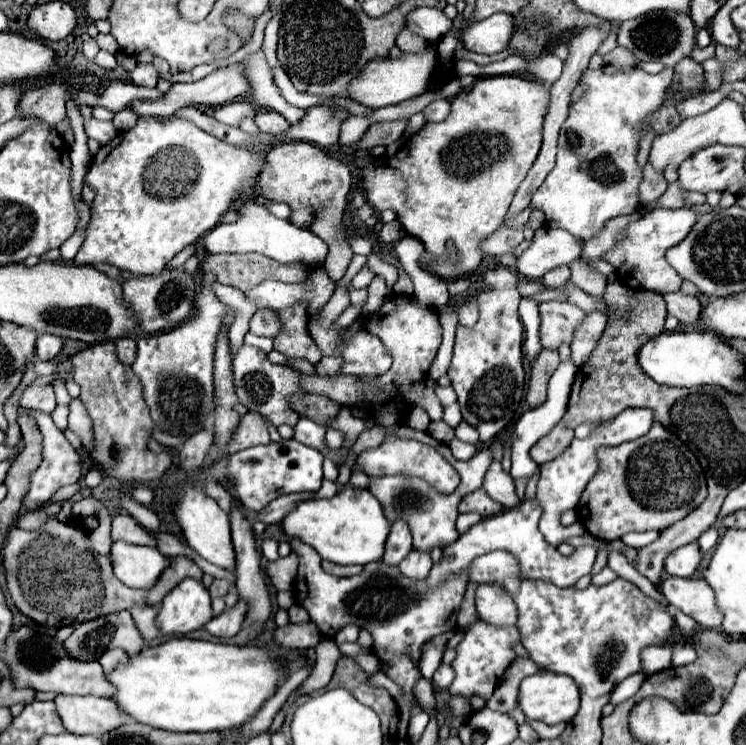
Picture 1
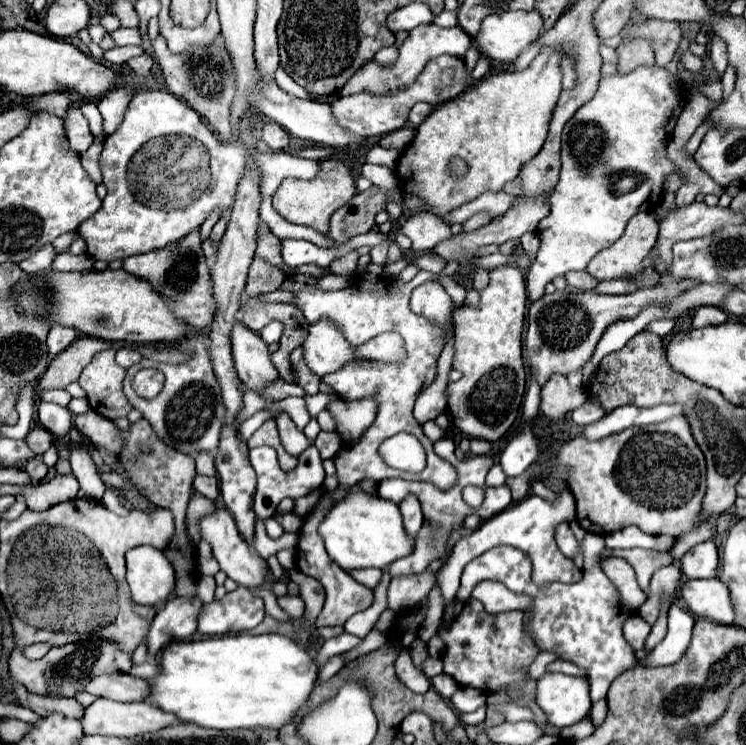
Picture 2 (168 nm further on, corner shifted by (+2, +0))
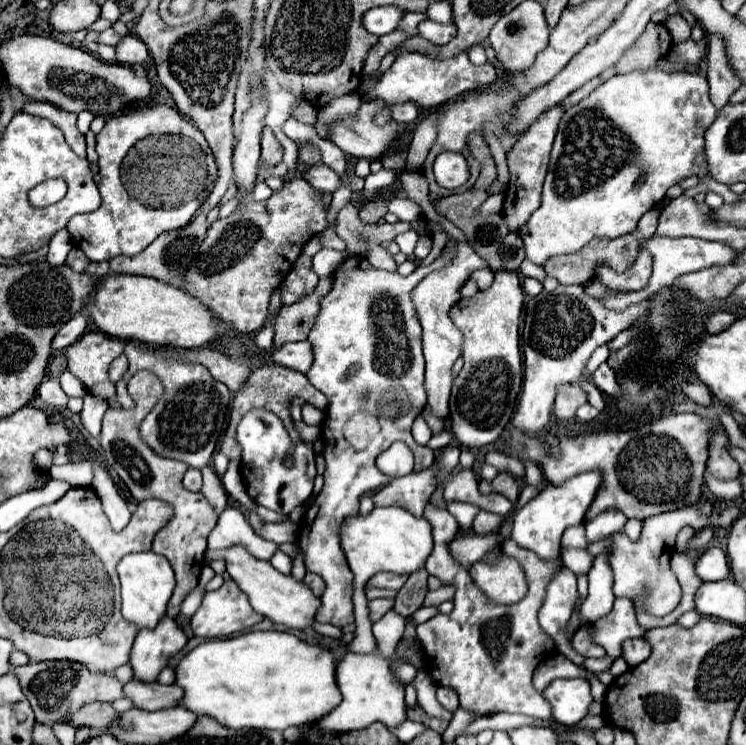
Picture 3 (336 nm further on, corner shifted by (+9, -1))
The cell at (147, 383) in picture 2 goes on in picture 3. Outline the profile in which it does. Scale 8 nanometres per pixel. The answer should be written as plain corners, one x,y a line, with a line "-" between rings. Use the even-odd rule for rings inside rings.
146,370
134,374
128,382
128,394
134,400
134,408
126,410
126,408
110,406
106,410
104,422
102,422
100,446
104,450
108,466
112,466
118,472
118,476
126,482
128,490
132,492
132,496
136,500
156,498
156,500
162,500
174,508
174,516
168,520
168,524
164,528
160,528
156,532
156,536
152,540
152,552
166,556
168,562
172,564
174,572
176,572
178,584
176,584
176,590
174,590
170,604
168,604
168,616
176,618
180,612
182,600
198,584
198,576
200,576
200,570
204,566
206,540
208,540
208,534
212,532
212,528
216,526
218,516
216,516
214,508
210,506
210,502
200,492
190,492
182,486
182,476
188,470
188,466
184,466
178,460
170,460
170,458
162,458
162,456
154,454
142,442
142,438
138,434
138,424
156,406
162,392
164,392
164,386
154,374
150,374

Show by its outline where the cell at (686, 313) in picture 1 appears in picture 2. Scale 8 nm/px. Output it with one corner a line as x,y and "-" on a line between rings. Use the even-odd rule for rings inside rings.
697,307
693,311
691,319
691,329
699,327
709,327
709,325
721,325
727,321
727,313
719,307

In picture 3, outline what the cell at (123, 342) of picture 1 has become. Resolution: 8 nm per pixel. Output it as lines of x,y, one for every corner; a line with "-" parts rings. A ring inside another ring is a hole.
118,356
118,358
110,364
110,370
108,370
110,382
118,382
118,380
124,376
126,370
128,370
128,360
126,360
124,356

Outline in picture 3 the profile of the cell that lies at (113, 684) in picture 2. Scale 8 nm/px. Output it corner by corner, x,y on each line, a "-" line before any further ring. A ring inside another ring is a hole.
130,680
124,684
126,698
130,698
138,708
142,710
164,710
164,708
176,708
182,700
182,688
172,684
144,684
138,680

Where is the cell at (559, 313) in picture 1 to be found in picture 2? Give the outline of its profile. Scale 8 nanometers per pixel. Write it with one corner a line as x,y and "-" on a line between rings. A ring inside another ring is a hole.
687,279
679,285
649,287
649,289
639,289
627,295
597,295
597,293
577,293
577,295
569,293
567,295
563,291
555,291
553,295
543,295
539,301
533,301
527,315
525,347
527,347
531,365
537,369
539,385
543,385
553,373
567,375
569,371
581,369
593,355
593,349
599,337
603,335
605,327
611,325
613,321
635,317
641,307
675,297
695,285
697,285
695,281

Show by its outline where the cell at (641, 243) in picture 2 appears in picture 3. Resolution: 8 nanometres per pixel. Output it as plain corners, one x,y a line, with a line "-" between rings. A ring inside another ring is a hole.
640,248
640,254
634,262
632,268
628,268
626,272
618,274
612,268
598,268
596,270
596,278
608,288
608,290
618,290
618,292
636,292
648,286
652,274
652,258
646,250

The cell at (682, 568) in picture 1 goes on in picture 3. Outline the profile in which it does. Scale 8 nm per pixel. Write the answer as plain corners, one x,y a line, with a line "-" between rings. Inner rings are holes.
718,546
704,550
696,562
696,572
702,580
724,580
730,576
726,552

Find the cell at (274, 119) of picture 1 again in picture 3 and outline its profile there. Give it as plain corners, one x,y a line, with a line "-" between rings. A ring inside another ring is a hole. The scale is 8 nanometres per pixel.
268,126
262,132
262,156
260,156
260,160
270,164
270,166
276,166
282,162
282,146
278,144
276,136
272,134
272,130

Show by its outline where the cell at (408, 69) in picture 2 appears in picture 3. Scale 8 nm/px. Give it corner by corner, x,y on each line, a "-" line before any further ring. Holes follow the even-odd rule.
424,20
420,26
420,36
434,42
434,44
446,44
454,38
456,34
456,26
450,22
450,24
438,24
438,22
432,22
432,20

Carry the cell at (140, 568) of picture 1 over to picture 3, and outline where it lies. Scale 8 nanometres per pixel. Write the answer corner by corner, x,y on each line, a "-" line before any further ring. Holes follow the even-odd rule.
134,552
120,560
118,574
122,582
122,616
140,628
154,628
166,614
168,600
174,592
174,570
166,558
154,552

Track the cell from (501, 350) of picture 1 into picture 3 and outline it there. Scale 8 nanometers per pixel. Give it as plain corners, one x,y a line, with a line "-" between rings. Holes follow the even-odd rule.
496,272
488,290
480,290
472,298
462,298
450,318
464,336
464,366
454,378
450,396
450,420
456,440
466,448
482,448
494,442
508,420
522,384
520,356
520,314
524,306
524,290
516,272
-
484,392
484,394
482,394
-
484,406
484,412
482,412

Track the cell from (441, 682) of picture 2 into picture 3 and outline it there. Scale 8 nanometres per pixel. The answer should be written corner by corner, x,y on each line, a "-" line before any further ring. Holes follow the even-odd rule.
438,686
438,702
442,708
454,712
458,708
458,694
450,688
444,688
444,686

